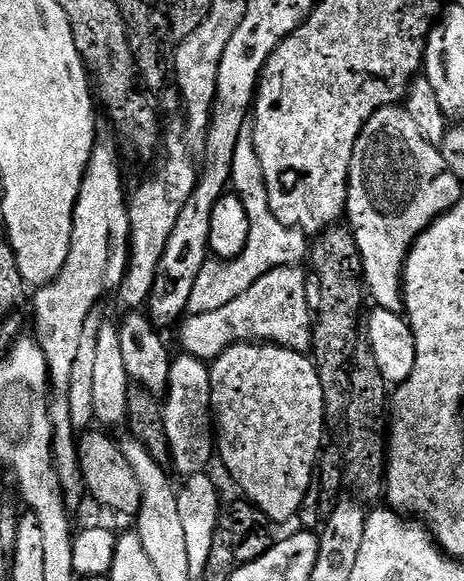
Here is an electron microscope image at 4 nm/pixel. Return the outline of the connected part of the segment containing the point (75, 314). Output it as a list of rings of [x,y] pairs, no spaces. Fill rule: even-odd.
[[[104,131],[97,132],[96,142],[92,147],[92,154],[90,155],[88,166],[84,168],[84,178],[82,179],[82,187],[78,191],[78,199],[74,203],[74,219],[72,220],[72,234],[70,235],[70,249],[66,255],[66,261],[62,267],[60,274],[50,282],[49,285],[41,285],[35,290],[36,298],[31,298],[30,309],[32,305],[32,325],[36,328],[34,332],[34,340],[38,343],[38,347],[44,353],[44,359],[48,364],[48,379],[50,382],[50,404],[48,413],[52,416],[52,460],[56,462],[56,475],[60,480],[60,490],[64,495],[64,503],[69,510],[75,511],[80,505],[80,500],[85,500],[86,490],[84,488],[84,476],[80,470],[79,457],[76,454],[76,446],[78,444],[77,438],[74,436],[72,427],[72,420],[70,419],[70,407],[68,406],[68,391],[70,385],[70,370],[74,367],[74,351],[76,350],[76,340],[80,338],[80,328],[84,326],[84,319],[89,313],[93,312],[96,307],[96,297],[100,297],[107,291],[108,285],[118,287],[124,278],[124,273],[128,269],[128,258],[130,256],[130,242],[132,240],[132,228],[128,219],[128,201],[126,200],[126,193],[124,197],[124,177],[120,174],[120,157],[116,154],[116,145],[110,138],[104,134]]]

